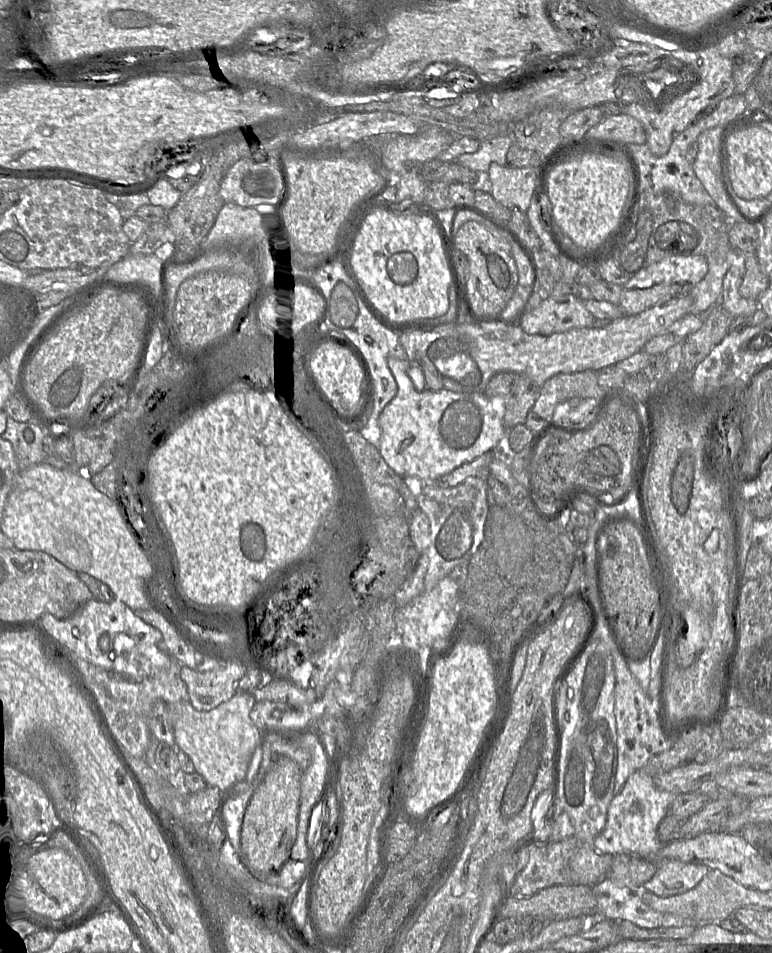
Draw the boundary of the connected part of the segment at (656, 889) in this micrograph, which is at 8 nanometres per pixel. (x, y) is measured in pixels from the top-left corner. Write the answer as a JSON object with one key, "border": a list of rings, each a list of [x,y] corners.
{"border":[[[665,860],[656,863],[656,872],[644,887],[657,896],[668,897],[694,888],[710,870],[707,866]]]}

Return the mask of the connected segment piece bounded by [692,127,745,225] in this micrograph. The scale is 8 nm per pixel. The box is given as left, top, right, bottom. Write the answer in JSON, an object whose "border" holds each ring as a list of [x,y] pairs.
{"border":[[[714,127],[702,132],[697,139],[698,153],[695,162],[692,164],[692,167],[698,180],[701,182],[707,193],[714,200],[717,207],[721,209],[729,218],[731,225],[732,222],[743,222],[745,220],[737,211],[724,185],[723,147],[725,141],[726,134],[721,134],[721,127]]]}

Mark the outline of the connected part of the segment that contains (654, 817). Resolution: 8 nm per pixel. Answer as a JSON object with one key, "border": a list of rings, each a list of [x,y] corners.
{"border":[[[635,771],[613,797],[607,811],[606,825],[593,839],[592,846],[601,854],[633,854],[641,858],[655,856],[663,846],[657,837],[658,825],[669,814],[676,795],[659,789],[652,777],[643,771]]]}

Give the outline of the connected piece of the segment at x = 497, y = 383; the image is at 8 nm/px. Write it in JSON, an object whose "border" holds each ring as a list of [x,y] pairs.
{"border":[[[515,372],[494,374],[484,390],[486,396],[501,396],[505,403],[503,423],[506,429],[524,424],[531,411],[539,388],[526,375]]]}

